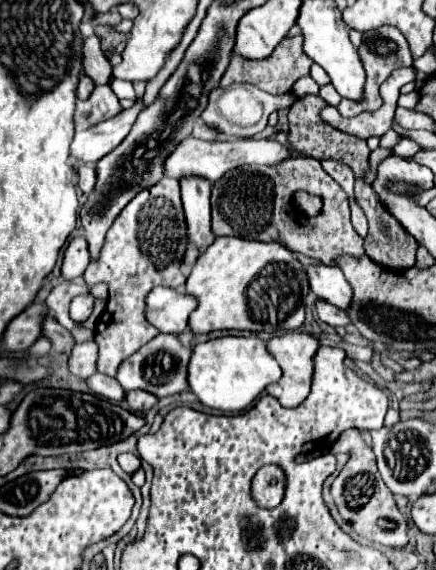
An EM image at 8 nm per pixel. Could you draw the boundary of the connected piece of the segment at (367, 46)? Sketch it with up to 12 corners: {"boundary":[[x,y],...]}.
{"boundary":[[390,25],[366,31],[358,57],[366,71],[362,101],[342,99],[342,117],[376,111],[378,87],[412,65],[404,35]]}

